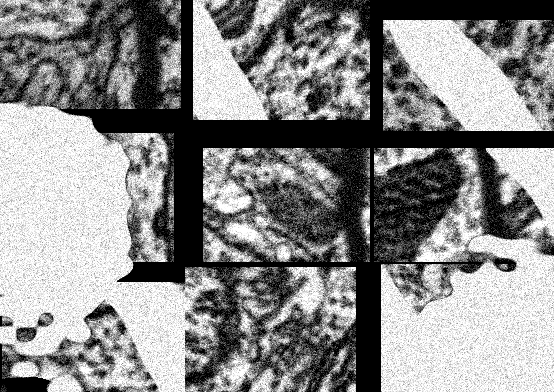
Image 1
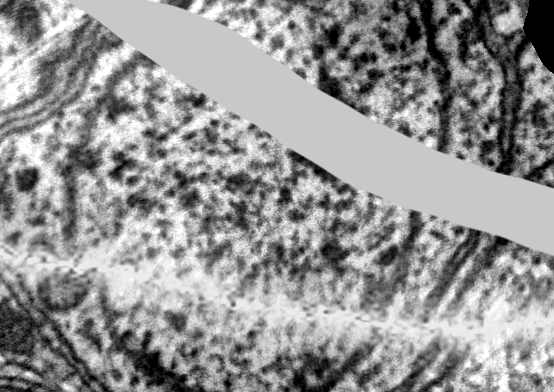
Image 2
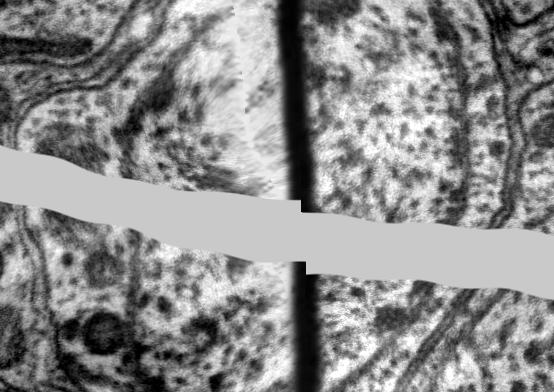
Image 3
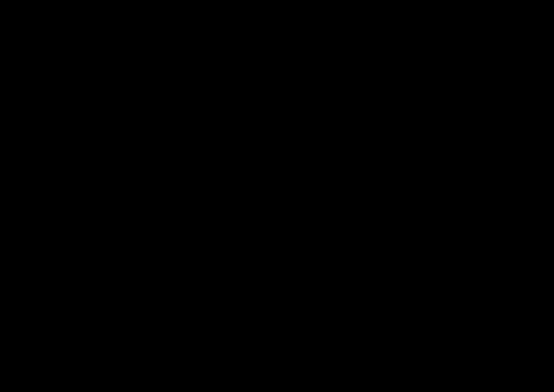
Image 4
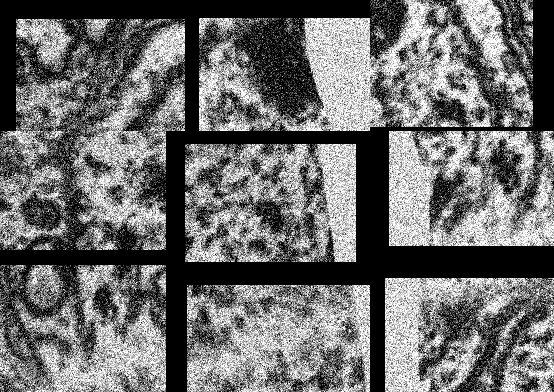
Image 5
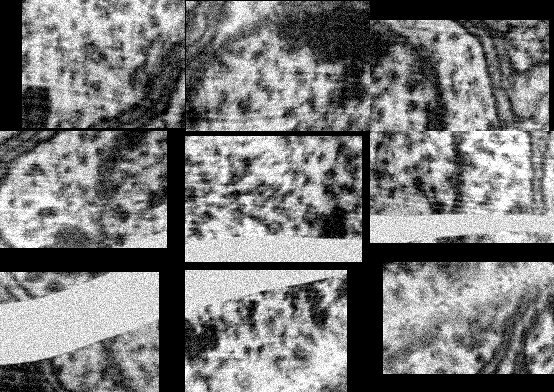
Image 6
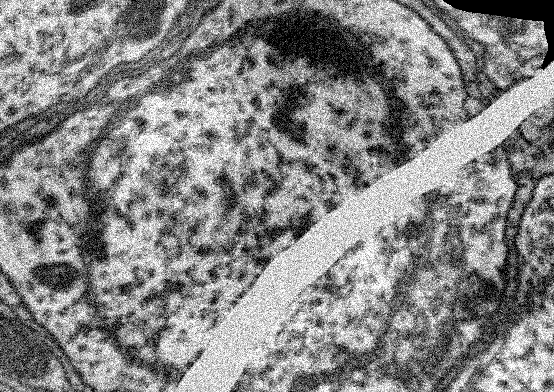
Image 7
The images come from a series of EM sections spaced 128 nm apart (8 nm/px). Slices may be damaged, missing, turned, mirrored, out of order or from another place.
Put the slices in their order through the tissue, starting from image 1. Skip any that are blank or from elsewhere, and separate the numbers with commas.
1, 7, 6, 2, 5, 3

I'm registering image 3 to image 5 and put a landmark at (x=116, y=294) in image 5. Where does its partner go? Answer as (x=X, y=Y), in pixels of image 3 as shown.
(x=200, y=347)

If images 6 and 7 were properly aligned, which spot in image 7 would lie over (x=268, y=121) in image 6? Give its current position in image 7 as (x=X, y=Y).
(x=223, y=106)

